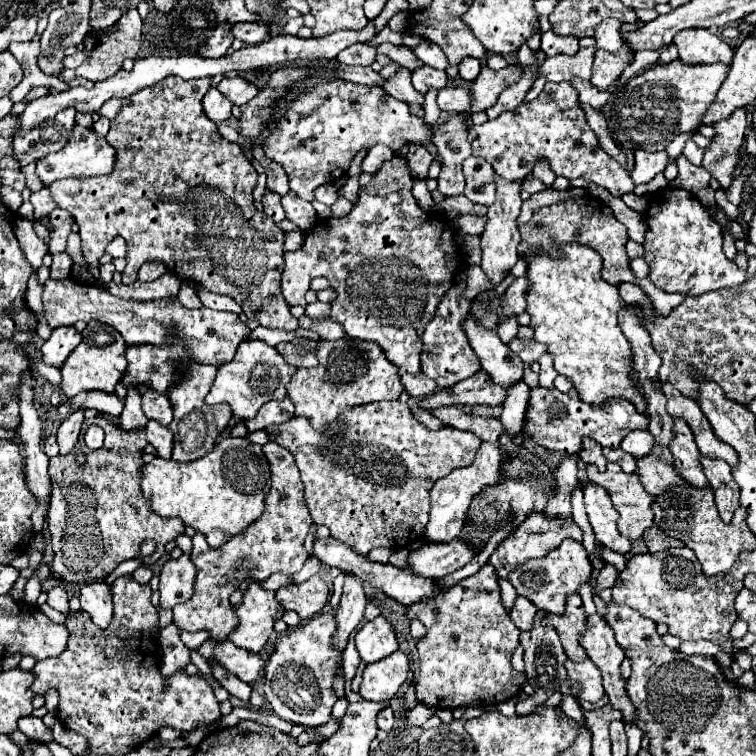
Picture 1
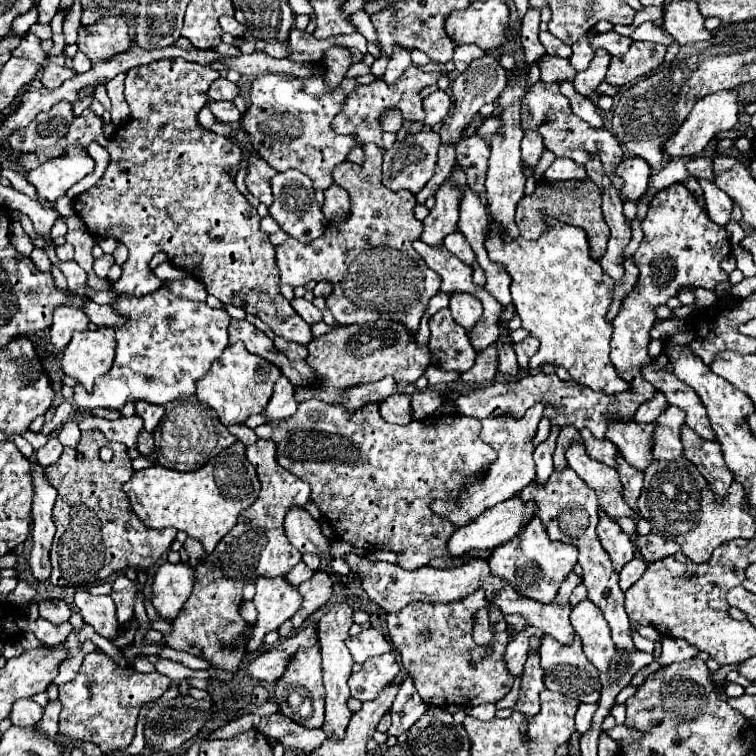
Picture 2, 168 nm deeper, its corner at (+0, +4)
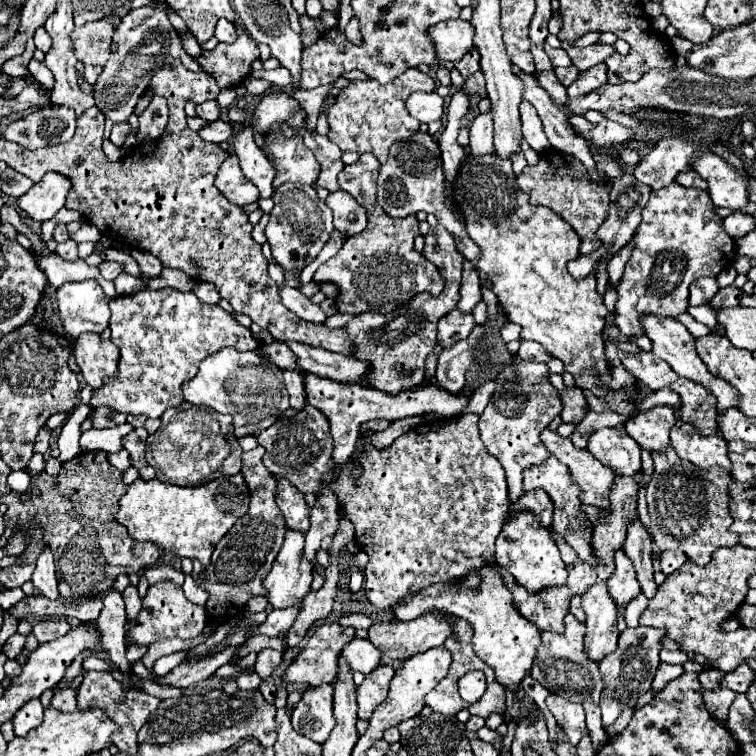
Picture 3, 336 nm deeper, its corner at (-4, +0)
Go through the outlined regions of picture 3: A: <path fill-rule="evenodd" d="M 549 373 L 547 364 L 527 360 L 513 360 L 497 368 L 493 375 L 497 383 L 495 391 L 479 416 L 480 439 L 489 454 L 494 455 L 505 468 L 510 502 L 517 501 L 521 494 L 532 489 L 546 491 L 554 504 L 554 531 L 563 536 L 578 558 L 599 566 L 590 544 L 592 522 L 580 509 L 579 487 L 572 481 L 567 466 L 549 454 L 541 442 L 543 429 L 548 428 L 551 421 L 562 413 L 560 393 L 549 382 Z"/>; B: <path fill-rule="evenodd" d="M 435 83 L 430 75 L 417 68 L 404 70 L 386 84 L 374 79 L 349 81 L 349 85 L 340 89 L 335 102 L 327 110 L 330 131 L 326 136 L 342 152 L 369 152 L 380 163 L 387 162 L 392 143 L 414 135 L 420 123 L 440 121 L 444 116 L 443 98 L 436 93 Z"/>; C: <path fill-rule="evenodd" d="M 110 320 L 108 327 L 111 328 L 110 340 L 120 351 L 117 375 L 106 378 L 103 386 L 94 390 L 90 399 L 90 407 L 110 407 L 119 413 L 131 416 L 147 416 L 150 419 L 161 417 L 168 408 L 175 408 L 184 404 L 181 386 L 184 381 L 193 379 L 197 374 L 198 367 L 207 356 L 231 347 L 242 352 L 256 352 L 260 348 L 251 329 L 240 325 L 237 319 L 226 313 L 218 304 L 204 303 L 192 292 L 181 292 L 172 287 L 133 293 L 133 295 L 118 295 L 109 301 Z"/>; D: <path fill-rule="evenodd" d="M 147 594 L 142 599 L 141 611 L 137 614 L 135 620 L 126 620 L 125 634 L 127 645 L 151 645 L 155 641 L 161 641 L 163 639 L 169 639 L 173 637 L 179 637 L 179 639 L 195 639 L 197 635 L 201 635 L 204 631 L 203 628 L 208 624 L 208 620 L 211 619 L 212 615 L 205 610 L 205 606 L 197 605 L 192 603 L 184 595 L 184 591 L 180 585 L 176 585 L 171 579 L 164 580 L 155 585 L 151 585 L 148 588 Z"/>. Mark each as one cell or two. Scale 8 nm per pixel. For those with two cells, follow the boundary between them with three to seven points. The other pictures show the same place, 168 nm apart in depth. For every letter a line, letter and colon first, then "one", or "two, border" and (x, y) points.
A: two, border (550, 454), (542, 463), (528, 466), (522, 471), (521, 485), (524, 492)
B: two, border (434, 91), (415, 91), (403, 101), (403, 106), (406, 110), (420, 122)
C: one
D: one

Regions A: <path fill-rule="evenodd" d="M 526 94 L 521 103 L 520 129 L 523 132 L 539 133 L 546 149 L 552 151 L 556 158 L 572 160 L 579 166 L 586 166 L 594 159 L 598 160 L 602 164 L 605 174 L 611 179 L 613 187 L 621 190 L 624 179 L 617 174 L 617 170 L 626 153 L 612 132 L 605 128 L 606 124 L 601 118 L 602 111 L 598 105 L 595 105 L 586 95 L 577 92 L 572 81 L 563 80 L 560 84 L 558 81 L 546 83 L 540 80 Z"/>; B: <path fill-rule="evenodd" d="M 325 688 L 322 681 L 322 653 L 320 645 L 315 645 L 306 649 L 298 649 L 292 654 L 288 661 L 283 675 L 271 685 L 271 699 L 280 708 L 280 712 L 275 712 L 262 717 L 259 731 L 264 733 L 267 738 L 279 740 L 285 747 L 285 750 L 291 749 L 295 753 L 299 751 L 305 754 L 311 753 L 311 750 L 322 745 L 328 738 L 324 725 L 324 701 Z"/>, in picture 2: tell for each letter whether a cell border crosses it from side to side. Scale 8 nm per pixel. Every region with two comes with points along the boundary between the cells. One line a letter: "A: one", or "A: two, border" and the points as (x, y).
A: two, border (560, 84), (560, 92), (567, 99), (571, 110), (592, 127), (604, 128)
B: two, border (280, 712), (305, 727), (321, 727)

